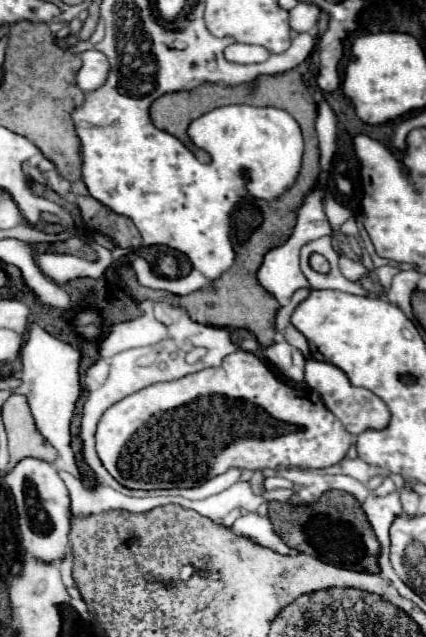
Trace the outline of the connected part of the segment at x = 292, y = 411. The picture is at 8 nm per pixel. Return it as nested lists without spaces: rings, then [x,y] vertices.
[[[247,351],[227,355],[219,367],[209,367],[171,383],[157,383],[121,399],[103,413],[95,431],[95,449],[109,475],[127,489],[143,491],[197,487],[229,467],[253,471],[275,469],[277,465],[325,469],[339,463],[349,447],[351,435],[323,403],[317,407],[299,397],[261,359]]]

